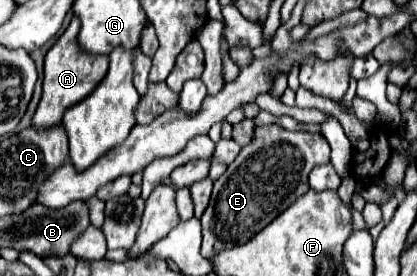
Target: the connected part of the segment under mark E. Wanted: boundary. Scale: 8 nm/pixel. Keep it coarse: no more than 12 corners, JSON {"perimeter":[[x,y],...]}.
{"perimeter":[[255,128],[215,180],[203,258],[243,244],[331,162],[321,134]]}

